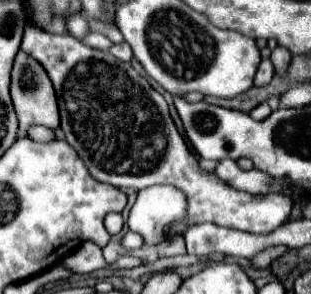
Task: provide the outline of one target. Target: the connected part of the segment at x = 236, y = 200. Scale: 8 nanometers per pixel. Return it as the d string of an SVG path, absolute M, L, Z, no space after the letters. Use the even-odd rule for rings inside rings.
M27 23L21 49L35 57L45 71L49 73L57 99L59 99L59 111L61 111L61 129L67 137L67 143L81 155L91 175L103 183L115 185L119 189L131 187L131 189L145 189L151 185L173 185L181 189L187 195L189 201L189 213L187 223L215 223L221 227L231 227L239 231L251 231L251 233L269 233L275 227L283 225L289 219L293 201L289 195L279 193L263 193L263 195L251 195L245 191L237 191L225 181L221 181L215 173L203 171L199 167L197 157L189 151L183 137L179 135L171 115L167 101L163 95L159 95L147 79L143 79L129 63L123 63L115 59L107 51L97 51L93 47L87 47L85 43L77 41L71 35L51 35L43 29L33 27ZM149 165L151 169L145 171L141 167Z

